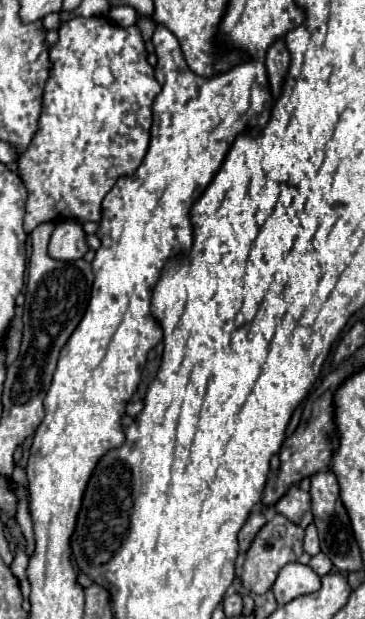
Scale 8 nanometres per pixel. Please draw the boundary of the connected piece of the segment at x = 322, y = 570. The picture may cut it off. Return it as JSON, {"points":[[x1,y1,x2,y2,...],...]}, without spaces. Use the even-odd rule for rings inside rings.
{"points":[[323,553,313,555,313,557,311,557,311,561,309,561,309,567,311,567,319,577,327,575,327,573,333,569,331,561,329,561,329,559,327,559,327,555,323,555]]}

